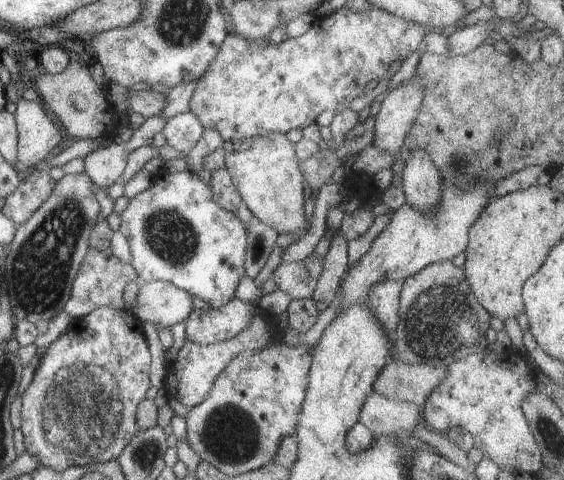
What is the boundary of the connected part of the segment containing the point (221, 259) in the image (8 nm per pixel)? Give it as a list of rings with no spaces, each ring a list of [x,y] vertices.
[[[164,169],[151,182],[146,191],[130,200],[120,215],[122,222],[118,229],[130,245],[131,265],[136,269],[140,282],[169,282],[210,303],[213,309],[224,307],[234,298],[238,283],[245,275],[247,229],[235,213],[225,211],[214,202],[210,185],[192,171],[174,173]]]

